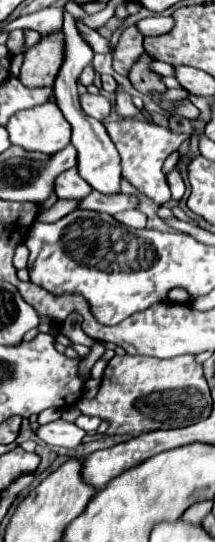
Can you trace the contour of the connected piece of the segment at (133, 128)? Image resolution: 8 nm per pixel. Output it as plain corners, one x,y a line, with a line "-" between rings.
122,120
122,122
108,122
106,130
116,144
120,158
122,158
122,176
136,186
142,194
152,198
156,204
166,204
170,200
170,186
162,172
162,164
170,152
174,152
184,140
186,134
176,134
170,128
158,126
148,120

